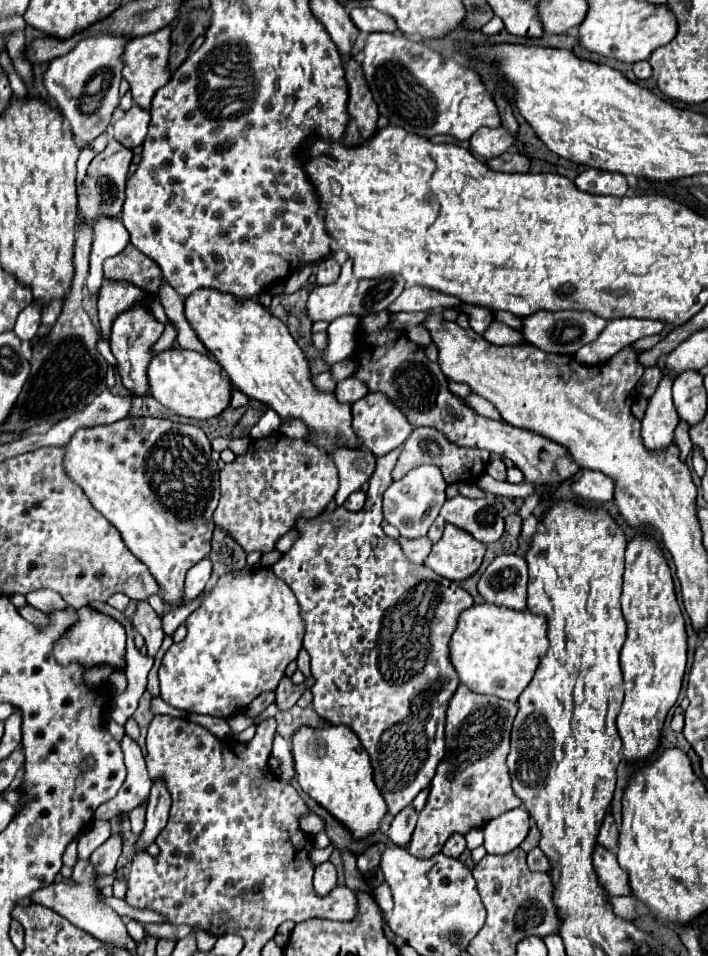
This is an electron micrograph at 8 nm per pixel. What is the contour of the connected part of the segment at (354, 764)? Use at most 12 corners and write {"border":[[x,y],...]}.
{"border":[[345,725],[299,729],[301,789],[355,839],[387,803]]}

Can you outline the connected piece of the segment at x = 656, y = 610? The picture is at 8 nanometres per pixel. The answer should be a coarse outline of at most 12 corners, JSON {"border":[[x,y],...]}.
{"border":[[627,543],[621,607],[629,763],[659,747],[687,663],[671,569]]}

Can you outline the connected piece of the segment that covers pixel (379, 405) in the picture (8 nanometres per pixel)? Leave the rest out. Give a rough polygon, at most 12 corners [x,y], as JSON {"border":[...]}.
{"border":[[385,393],[351,405],[353,431],[375,457],[413,431]]}

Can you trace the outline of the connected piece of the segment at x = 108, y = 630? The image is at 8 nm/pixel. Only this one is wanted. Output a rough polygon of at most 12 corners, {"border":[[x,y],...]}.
{"border":[[91,607],[57,643],[61,665],[125,667],[125,629]]}

